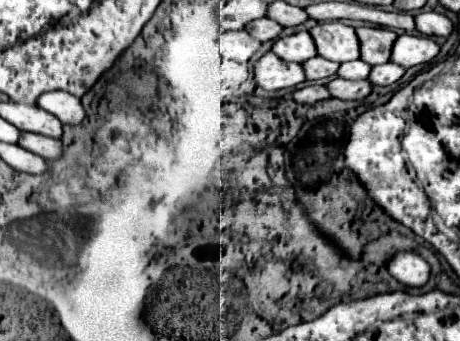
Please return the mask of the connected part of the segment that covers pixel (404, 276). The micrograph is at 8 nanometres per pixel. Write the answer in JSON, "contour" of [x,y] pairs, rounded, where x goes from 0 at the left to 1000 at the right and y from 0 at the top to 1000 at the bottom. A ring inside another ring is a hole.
{"contour":[[[870,739],[843,768],[848,804],[887,845],[913,845],[935,815],[930,768],[900,739]]]}

